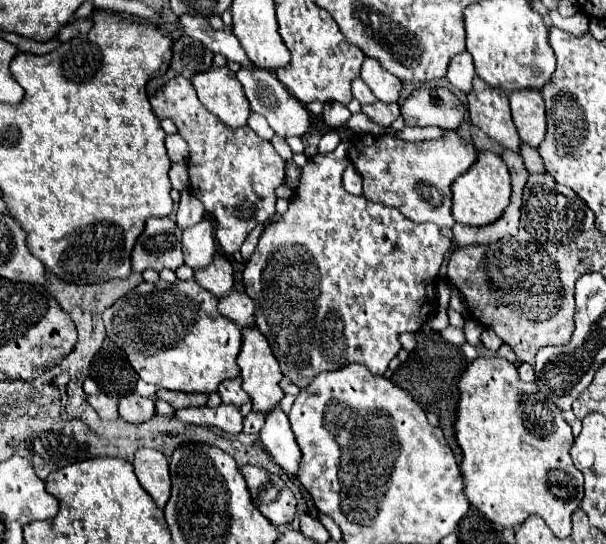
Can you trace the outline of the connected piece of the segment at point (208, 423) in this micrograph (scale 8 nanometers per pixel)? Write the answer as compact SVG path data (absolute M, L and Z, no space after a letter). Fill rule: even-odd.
M221 403L219 407L187 407L181 411L175 411L175 417L203 427L219 427L225 433L241 433L243 429L243 415L239 413L239 407Z

